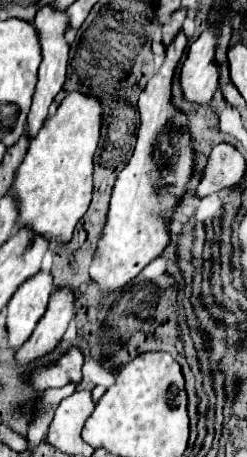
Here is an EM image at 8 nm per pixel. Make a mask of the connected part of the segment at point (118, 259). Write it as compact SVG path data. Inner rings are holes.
M180 30L176 38L166 46L166 58L156 76L148 80L138 98L140 128L132 158L126 168L118 174L112 198L106 214L106 224L102 228L92 264L90 282L100 294L114 292L136 278L144 266L148 266L168 244L168 216L172 216L178 198L184 194L184 186L190 182L194 152L190 148L192 140L186 132L186 114L170 104L170 86L176 64L188 44L186 34ZM150 166L150 168L148 168ZM144 172L144 174L132 174Z

